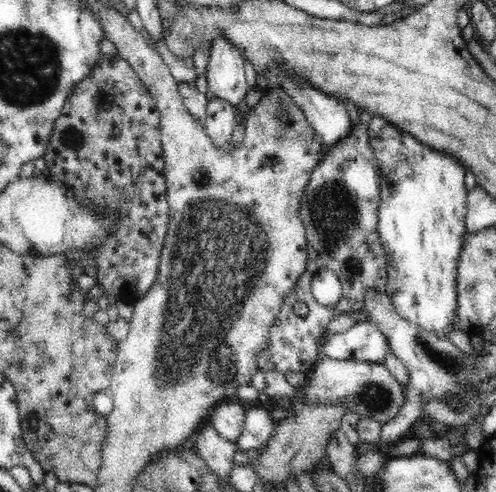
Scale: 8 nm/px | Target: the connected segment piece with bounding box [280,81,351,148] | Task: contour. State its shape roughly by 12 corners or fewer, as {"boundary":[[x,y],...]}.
{"boundary":[[288,81],[280,90],[304,110],[329,148],[350,132],[335,98]]}

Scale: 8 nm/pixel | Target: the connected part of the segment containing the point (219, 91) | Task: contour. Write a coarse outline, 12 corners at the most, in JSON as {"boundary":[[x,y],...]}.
{"boundary":[[216,40],[206,68],[208,95],[235,106],[249,90],[244,61]]}

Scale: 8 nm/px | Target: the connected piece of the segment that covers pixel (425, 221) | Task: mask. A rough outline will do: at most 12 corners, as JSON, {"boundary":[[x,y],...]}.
{"boundary":[[376,116],[385,292],[449,340],[466,168]]}

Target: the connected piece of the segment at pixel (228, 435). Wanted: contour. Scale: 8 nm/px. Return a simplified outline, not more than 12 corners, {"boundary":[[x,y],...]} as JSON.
{"boundary":[[238,399],[213,408],[208,420],[236,444],[248,409]]}

